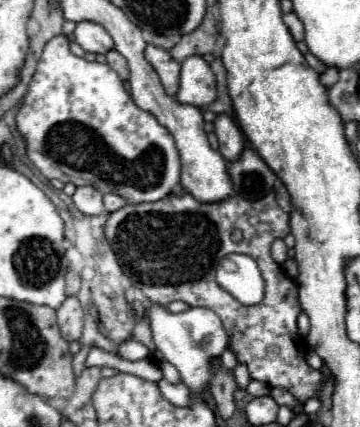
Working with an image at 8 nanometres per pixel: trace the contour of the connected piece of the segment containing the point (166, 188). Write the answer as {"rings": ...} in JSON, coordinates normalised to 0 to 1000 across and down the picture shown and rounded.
{"rings":[[[178,82],[128,101],[78,218],[44,265],[44,302],[72,335],[72,368],[133,424],[167,419],[172,429],[250,433],[278,443],[278,452],[333,457],[350,475],[439,471],[500,429],[500,372],[478,311],[367,237],[339,185],[306,152],[211,133]]]}

